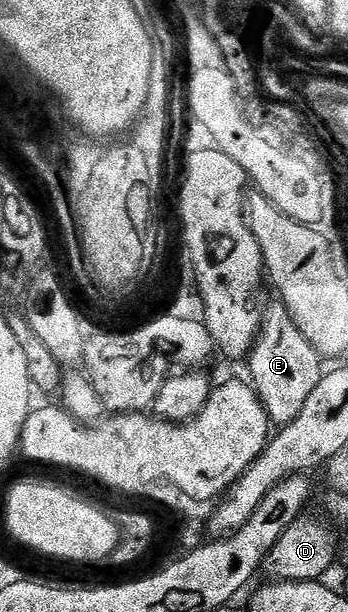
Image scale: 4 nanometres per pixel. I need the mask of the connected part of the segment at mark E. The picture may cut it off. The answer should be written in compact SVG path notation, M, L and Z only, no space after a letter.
M275 303L268 313L266 310L259 335L251 347L250 361L250 384L265 407L268 422L275 427L285 426L301 415L305 399L313 395L313 387L317 387L325 372L324 366L319 366L319 352L305 339L305 335L301 335L301 331L297 331L289 311L281 303Z

